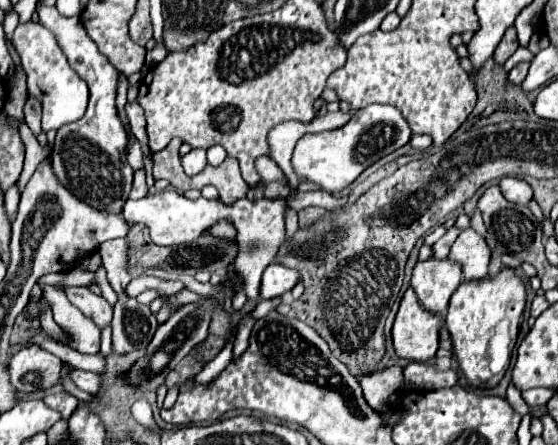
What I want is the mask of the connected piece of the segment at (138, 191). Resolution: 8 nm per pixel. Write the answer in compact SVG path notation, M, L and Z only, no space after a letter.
M138 169L134 173L134 185L132 185L132 191L130 191L130 197L132 199L138 199L138 197L144 197L148 193L148 187L146 187L146 173L144 169Z

